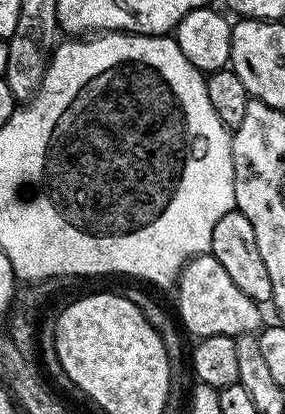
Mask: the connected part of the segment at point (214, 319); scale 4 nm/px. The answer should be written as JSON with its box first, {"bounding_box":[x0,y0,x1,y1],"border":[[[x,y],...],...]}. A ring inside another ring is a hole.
{"bounding_box":[174,253,261,339],"border":[[[211,253],[198,255],[185,263],[184,268],[180,270],[174,294],[176,294],[176,303],[180,306],[178,319],[187,334],[189,331],[190,334],[196,335],[195,337],[205,339],[215,335],[239,337],[261,330],[261,304],[246,297],[246,293],[242,293],[242,289],[238,289],[234,281],[230,281],[230,273],[226,273],[226,269],[218,265],[218,261]]]}

